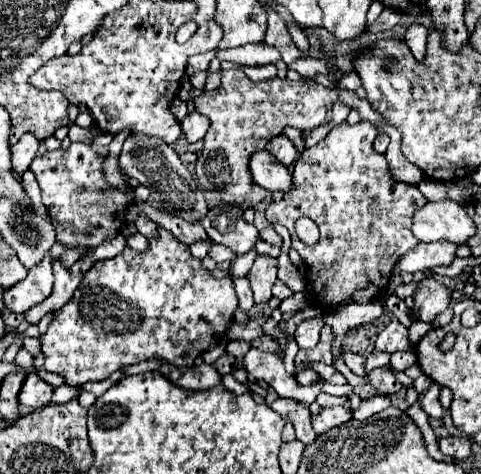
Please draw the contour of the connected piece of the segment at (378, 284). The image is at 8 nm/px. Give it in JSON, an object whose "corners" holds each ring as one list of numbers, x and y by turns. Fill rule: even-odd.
{"corners":[[358,122,358,124,338,124,334,126,328,136,318,142,314,148,306,148,300,158,294,162,292,172,292,190,286,192,286,196,280,202,272,202,266,208,266,218,272,224,282,224,290,230,292,236,292,248,298,250,302,260,306,262,306,288,312,296,312,304,318,306,322,312,336,310,340,304,350,302,372,302,378,300,376,296,386,290,392,268,404,256,410,248,418,244,414,238,410,226,412,216,416,210,420,210,428,200,420,194,420,190,412,184,394,182,388,174,388,162,382,154,376,154,372,148,372,142,376,138,378,130,370,122],[300,216,312,218,320,228,320,240,314,246,306,246,294,232,294,222]]}

